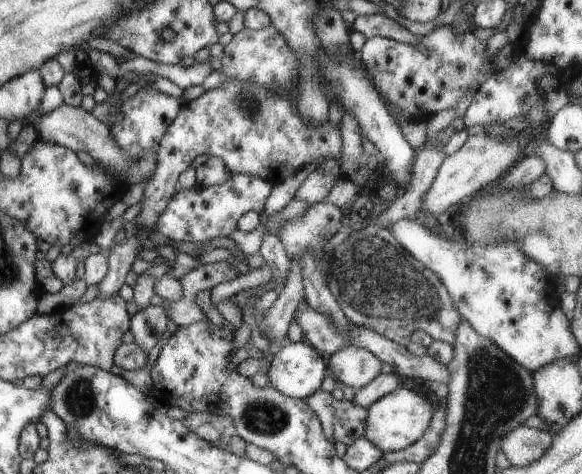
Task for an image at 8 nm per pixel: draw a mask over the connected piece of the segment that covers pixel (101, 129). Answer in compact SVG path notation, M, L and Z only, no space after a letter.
M62 103L54 111L46 113L37 119L34 126L39 140L66 146L78 153L88 153L116 181L121 181L126 185L146 183L149 179L152 179L152 175L156 171L158 157L156 150L146 151L146 153L142 153L142 157L136 157L136 159L128 157L126 153L120 151L120 147L116 145L116 141L110 135L109 125L99 121L91 112L84 110L82 107Z

